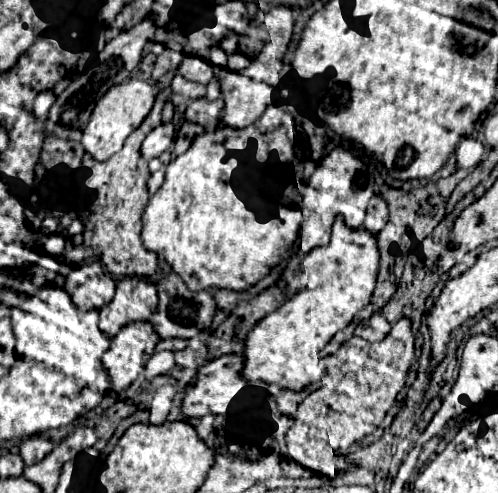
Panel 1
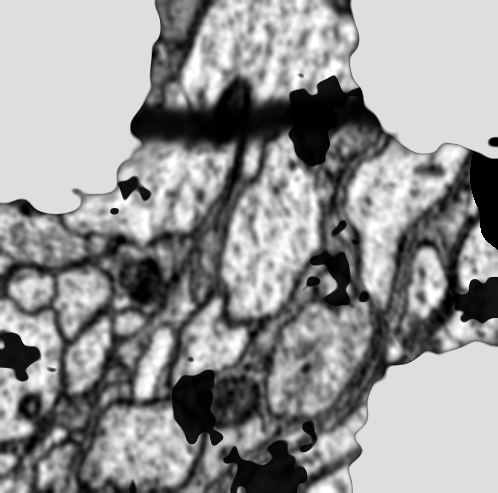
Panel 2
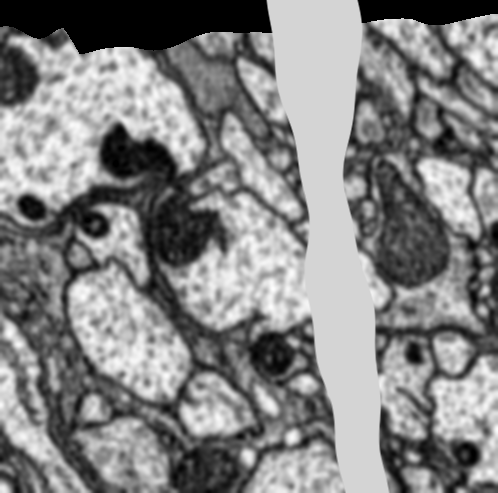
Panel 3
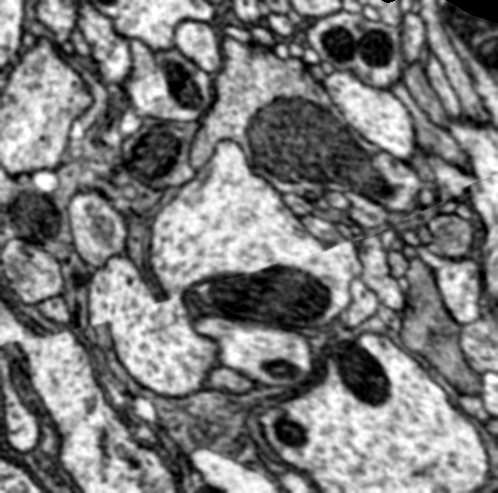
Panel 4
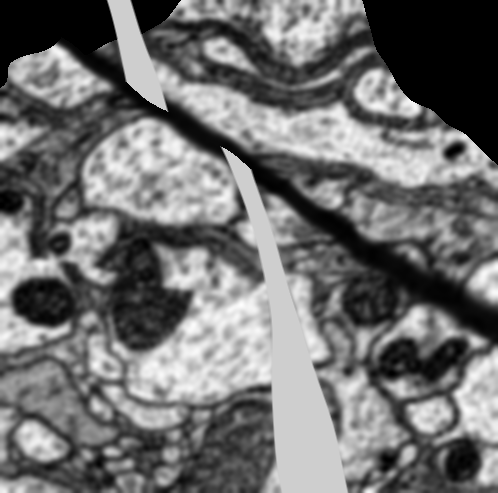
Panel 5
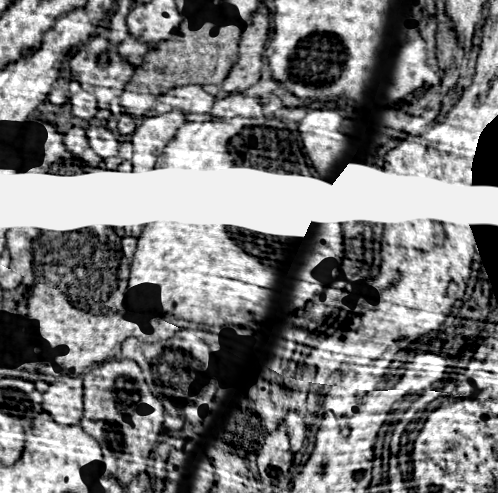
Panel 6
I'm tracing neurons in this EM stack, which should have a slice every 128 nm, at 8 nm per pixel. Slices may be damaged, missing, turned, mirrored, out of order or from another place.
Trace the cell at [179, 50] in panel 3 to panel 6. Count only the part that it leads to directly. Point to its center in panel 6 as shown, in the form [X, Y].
[197, 59]

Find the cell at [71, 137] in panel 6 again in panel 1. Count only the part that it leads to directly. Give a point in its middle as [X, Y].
[202, 112]

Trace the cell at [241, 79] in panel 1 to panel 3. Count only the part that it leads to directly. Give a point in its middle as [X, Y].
[266, 183]

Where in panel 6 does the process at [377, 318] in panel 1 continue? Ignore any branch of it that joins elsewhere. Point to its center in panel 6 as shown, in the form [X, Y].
[295, 426]

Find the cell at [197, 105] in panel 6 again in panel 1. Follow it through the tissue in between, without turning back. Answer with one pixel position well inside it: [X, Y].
[196, 69]

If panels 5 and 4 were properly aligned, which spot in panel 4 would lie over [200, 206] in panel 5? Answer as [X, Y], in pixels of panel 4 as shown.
[130, 291]

